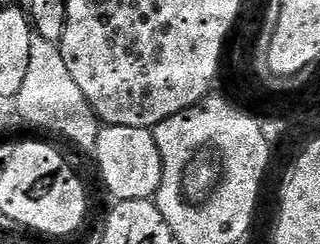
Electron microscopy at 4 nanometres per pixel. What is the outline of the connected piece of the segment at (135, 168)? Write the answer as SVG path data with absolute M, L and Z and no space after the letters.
M138 126L101 127L96 146L96 168L100 171L100 180L108 187L108 192L117 201L152 200L162 182L162 162L156 141L155 131Z

